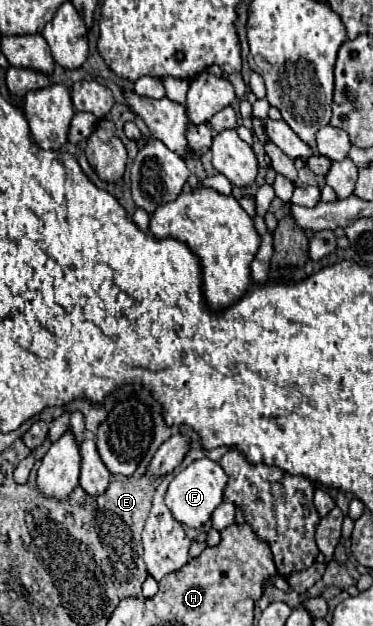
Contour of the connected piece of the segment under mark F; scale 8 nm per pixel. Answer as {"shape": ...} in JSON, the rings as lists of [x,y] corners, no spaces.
{"shape":[[[207,457],[197,459],[173,477],[173,481],[169,483],[167,495],[165,495],[165,503],[179,523],[199,529],[205,521],[211,519],[211,513],[215,511],[215,507],[219,507],[223,503],[225,481],[227,481],[227,477],[219,463],[215,463]]]}

